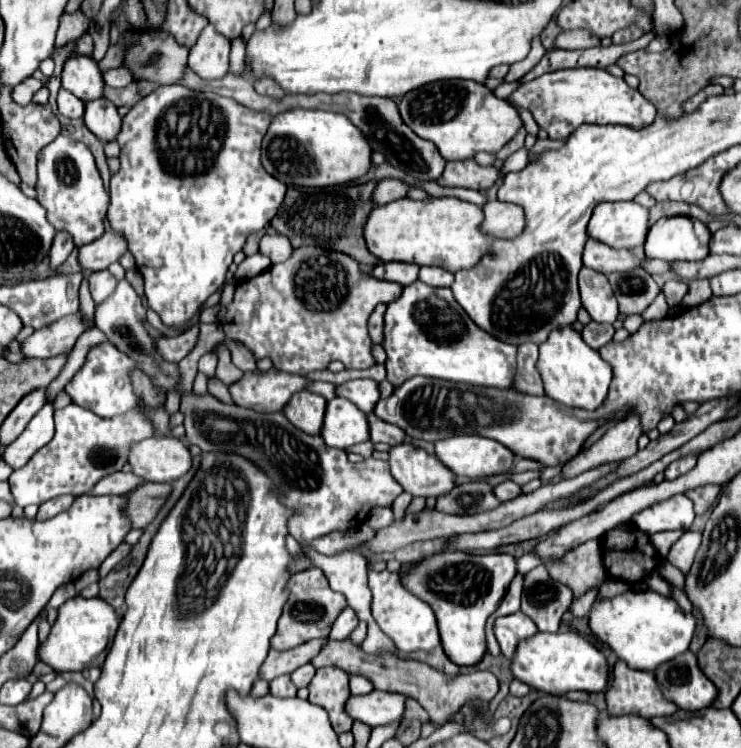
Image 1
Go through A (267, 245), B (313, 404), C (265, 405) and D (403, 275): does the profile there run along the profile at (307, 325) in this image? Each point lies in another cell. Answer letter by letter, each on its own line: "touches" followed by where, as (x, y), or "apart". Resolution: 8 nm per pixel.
A: touches (286, 259)
B: apart
C: touches (288, 372)
D: touches (386, 280)

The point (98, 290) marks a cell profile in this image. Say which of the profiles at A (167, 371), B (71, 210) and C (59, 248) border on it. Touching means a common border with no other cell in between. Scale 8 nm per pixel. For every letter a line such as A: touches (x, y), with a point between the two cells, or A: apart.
A: touches (109, 296)
B: apart
C: apart

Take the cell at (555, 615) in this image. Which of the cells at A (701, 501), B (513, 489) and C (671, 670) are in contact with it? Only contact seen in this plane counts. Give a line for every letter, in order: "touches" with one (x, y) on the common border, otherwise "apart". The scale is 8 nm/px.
A: apart
B: apart
C: apart

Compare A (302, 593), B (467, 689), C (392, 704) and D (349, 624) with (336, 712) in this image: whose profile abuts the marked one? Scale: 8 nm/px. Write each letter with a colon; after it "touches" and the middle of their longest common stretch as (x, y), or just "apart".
A: apart
B: touches (335, 666)
C: touches (344, 709)
D: apart

